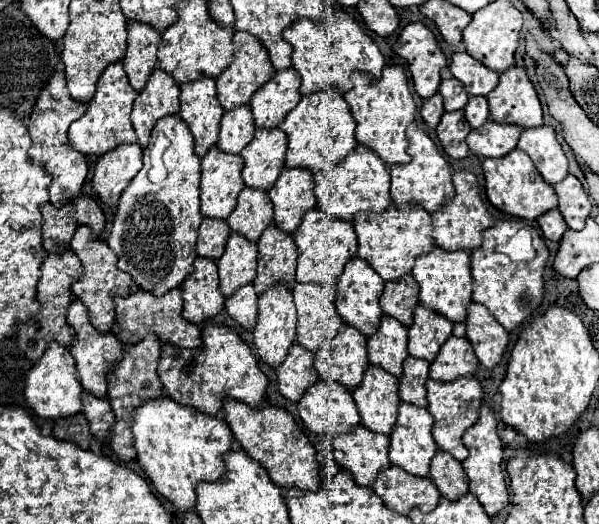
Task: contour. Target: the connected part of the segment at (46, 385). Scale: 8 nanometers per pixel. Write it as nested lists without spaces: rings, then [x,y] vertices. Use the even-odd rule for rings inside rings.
[[[49,341],[45,353],[35,361],[35,365],[25,375],[25,399],[29,407],[45,419],[59,419],[69,417],[81,411],[81,391],[83,385],[75,373],[75,361],[69,349],[57,341]]]

